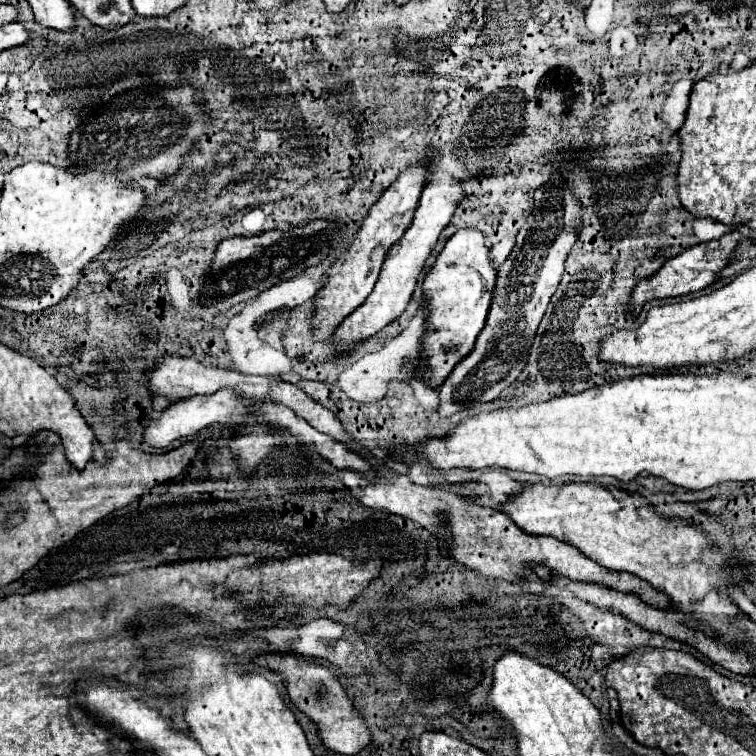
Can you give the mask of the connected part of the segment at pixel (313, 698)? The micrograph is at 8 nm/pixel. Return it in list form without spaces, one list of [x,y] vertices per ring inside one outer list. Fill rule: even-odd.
[[[273,655],[271,659],[255,659],[247,665],[247,671],[253,671],[257,667],[265,667],[269,671],[283,675],[283,683],[289,691],[293,705],[299,711],[303,711],[313,723],[317,723],[319,739],[327,749],[345,753],[345,755],[355,755],[355,753],[361,753],[373,741],[365,721],[361,719],[351,699],[347,697],[347,691],[341,687],[339,675],[335,671],[325,669],[313,661],[297,661],[295,657],[287,657],[287,655],[281,655],[275,659]]]

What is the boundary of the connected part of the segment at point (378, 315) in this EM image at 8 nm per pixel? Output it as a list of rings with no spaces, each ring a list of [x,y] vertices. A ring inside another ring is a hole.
[[[435,171],[433,181],[423,187],[421,201],[419,201],[419,207],[415,211],[413,223],[409,225],[405,235],[399,241],[395,241],[393,247],[387,251],[373,293],[365,299],[365,303],[361,307],[357,307],[335,329],[333,345],[335,345],[337,355],[353,351],[361,341],[365,341],[365,339],[373,337],[375,333],[379,333],[385,325],[389,325],[393,319],[397,319],[405,311],[405,307],[407,307],[407,303],[411,299],[411,293],[413,293],[413,289],[417,285],[417,277],[421,275],[423,263],[429,257],[431,249],[435,247],[441,231],[447,227],[449,219],[453,217],[453,213],[455,213],[461,199],[465,199],[465,195],[461,191],[461,183],[457,183],[455,179],[445,175],[443,171]]]

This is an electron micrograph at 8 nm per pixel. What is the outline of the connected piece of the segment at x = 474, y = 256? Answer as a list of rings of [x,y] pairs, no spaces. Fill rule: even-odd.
[[[459,229],[445,243],[433,267],[425,273],[421,309],[425,311],[427,327],[419,347],[419,359],[423,359],[425,371],[419,371],[417,365],[415,377],[427,387],[439,387],[449,377],[453,367],[473,349],[487,319],[495,275],[497,271],[491,267],[485,237],[475,229]]]

